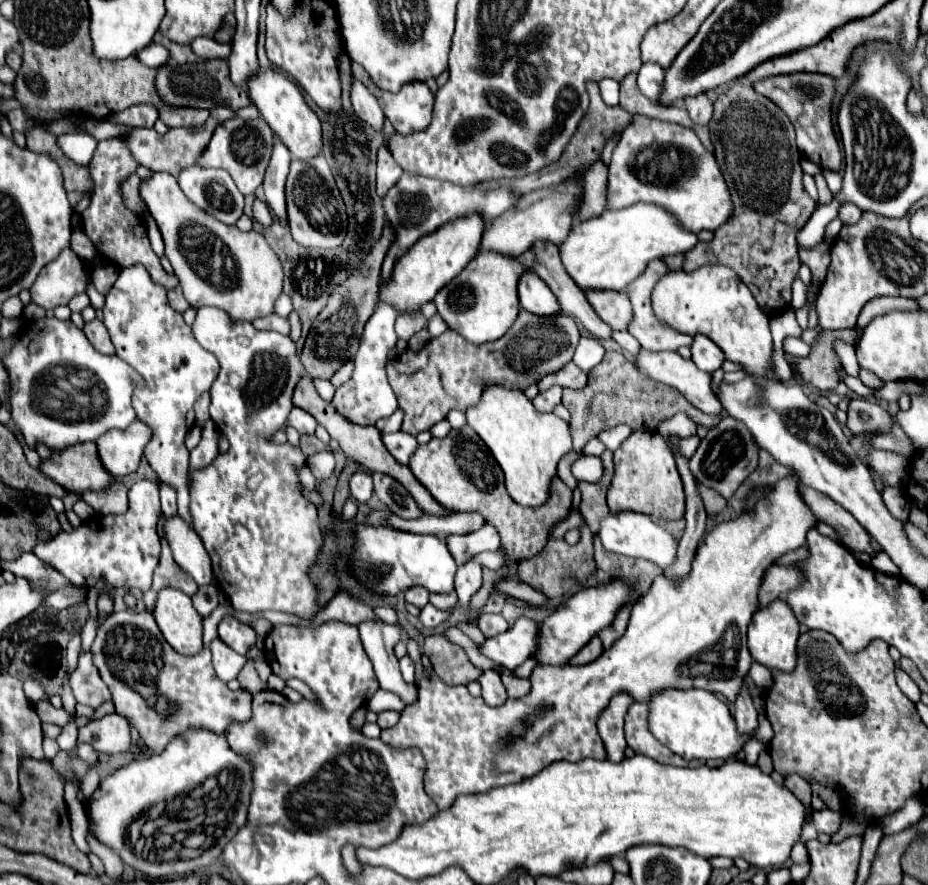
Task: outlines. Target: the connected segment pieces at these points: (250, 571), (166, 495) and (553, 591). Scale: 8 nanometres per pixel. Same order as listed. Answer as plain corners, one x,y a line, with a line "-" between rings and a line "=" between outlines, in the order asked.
200,307
196,311
192,333
196,341
204,349
212,351
220,361
220,373
210,389
210,415
230,441
230,449
224,455
218,455
208,467
188,470
194,531
200,535
208,555
212,557
218,587
228,595
234,609
248,613
282,611
310,619
322,609
318,605
316,587
308,575
320,553
322,535
318,529
316,507
298,491
300,481
296,469
304,465
306,457
290,443
268,443
268,437
286,423
292,409
292,375
306,375
296,353
296,343
276,331
256,331
252,323
246,321
234,323
216,307
=
160,485
160,503
162,503
162,515
172,517
176,515
176,489
170,485
=
584,523
580,527
580,541
576,545
568,545
564,539
552,539
544,551
528,561
522,561
518,567
518,579
528,583
530,587
536,587
536,591
548,595
548,597
560,597
570,587
574,587
580,581
586,581
590,573
596,571
594,563
594,533

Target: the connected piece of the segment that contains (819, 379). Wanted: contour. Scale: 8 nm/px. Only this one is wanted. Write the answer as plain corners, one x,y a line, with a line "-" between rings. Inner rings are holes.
846,329
846,331
822,331
820,339
812,345
812,353
806,359
786,355
788,363
794,363
802,375
802,379
810,385
814,385
820,391
830,391
838,383
838,369
840,361
832,349
834,339
842,339
844,343
856,345
862,331

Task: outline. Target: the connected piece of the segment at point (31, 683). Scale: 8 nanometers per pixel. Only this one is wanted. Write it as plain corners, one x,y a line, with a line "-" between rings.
24,679
24,691
28,699
32,699
32,703
38,703
38,699
48,699
46,689
42,687
42,683
36,683
36,679

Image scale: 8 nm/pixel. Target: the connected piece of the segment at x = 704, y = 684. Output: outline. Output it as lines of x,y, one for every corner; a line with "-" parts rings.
788,475
784,479
780,479
778,483
774,483
768,493
764,495
764,499
760,499
760,503
756,503
756,507
752,511
744,511
740,517
732,519
732,521
726,521
726,523
720,523
716,525
706,537
704,541
700,543
698,551
696,551
696,557
692,561
692,573
688,579
682,579
682,581
670,581
668,577
656,577
652,587
642,593
642,599
632,607
632,613
630,613
630,623
628,623
628,629
626,633
610,647
606,649
594,663
588,663
588,665
562,665
562,667
554,667
554,665
536,665
536,669
532,671
530,675
530,681
532,681
532,689
526,697
520,697
520,699
508,699
504,705
500,707
490,707
484,703
482,697
472,697
468,693
468,689
464,685
456,685
456,687
450,687
446,685
444,681
440,681
436,675
432,679
426,679
422,677
422,683
418,687
418,701
410,707
404,707
402,711
402,717
400,721
390,727
390,729
384,729
382,731
382,741
386,745
392,745
392,747
416,747
422,751
424,759
426,759
426,775
424,775
424,787
426,787
426,793
432,797
432,801
438,805
438,809
448,809
452,807
452,803
456,801
458,795
472,795
472,793
486,793
494,787
504,787
504,785
512,785
512,783
520,783
536,773
540,773
544,767
548,767
550,763
554,761
580,761
580,759
606,759
606,751
604,751
604,743
598,735
598,729
596,729
596,717
598,713
604,709
604,705
608,705
610,697
624,691
628,695
634,697
634,701
648,701
652,693
656,691
662,691
662,689
706,689
710,693
722,693
730,703
736,701
736,695
740,691
740,685
742,685
742,679
746,677
750,665
752,665
752,657
750,657
750,651
746,647
746,627
752,619
752,615
760,609
760,603
758,603
758,589
760,589
760,583
762,583
762,577
766,573
768,567
772,567
778,557
782,557
784,553
788,551
796,551
798,547
806,545
806,533
810,529
814,529
818,525
818,519
816,515
812,515
810,507
806,505
806,501
802,499
800,495
800,477
798,475

